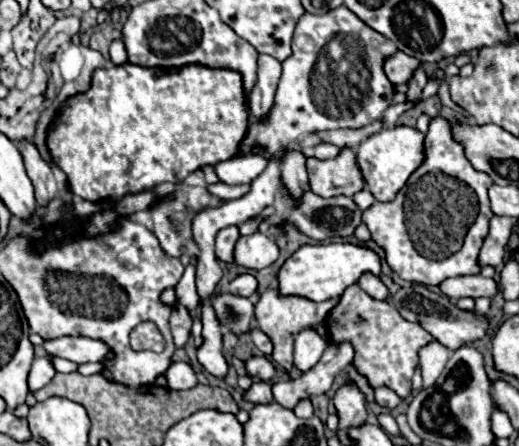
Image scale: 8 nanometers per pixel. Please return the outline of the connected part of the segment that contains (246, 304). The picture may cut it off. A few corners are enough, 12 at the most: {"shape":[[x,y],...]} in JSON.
{"shape":[[218,294],[214,310],[224,328],[244,334],[254,316],[248,298]]}

